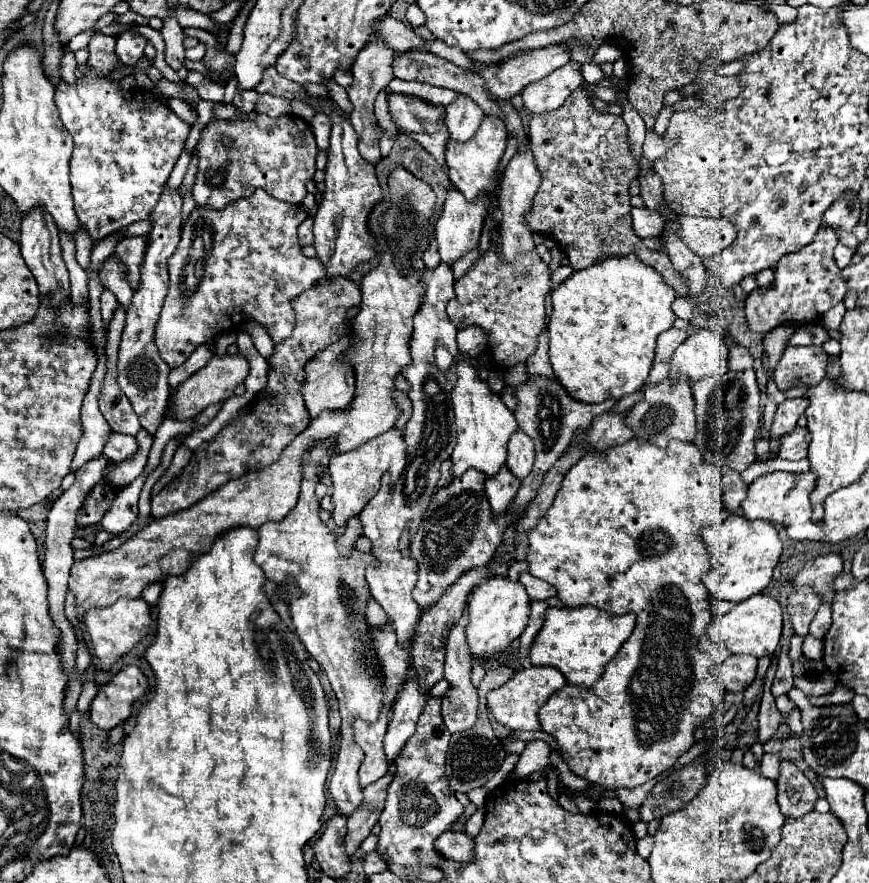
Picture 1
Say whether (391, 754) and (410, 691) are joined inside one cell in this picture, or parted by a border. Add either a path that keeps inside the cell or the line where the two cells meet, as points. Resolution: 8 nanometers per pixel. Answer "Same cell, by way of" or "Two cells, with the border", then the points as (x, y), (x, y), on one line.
Same cell, by way of (394, 730)

